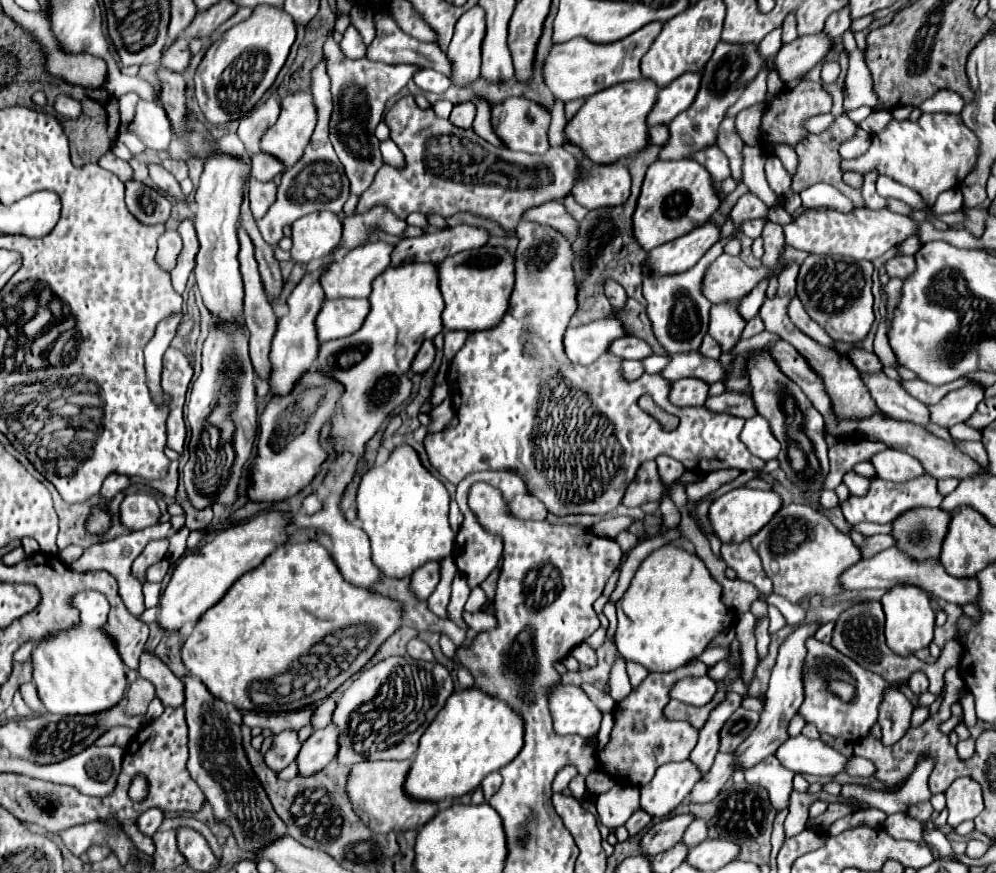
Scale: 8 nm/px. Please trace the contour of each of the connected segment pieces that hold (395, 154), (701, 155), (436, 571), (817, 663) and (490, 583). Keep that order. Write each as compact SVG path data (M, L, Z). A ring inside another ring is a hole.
M391 139L381 143L381 153L383 153L383 159L385 159L387 165L397 167L397 169L401 169L401 167L405 165L405 157L403 157L401 149L399 149Z
M711 145L705 151L699 151L697 155L693 155L693 159L697 159L697 163L701 163L717 183L729 177L729 161L725 159L725 155L717 145Z
M440 562L438 563L426 563L425 567L421 567L417 573L413 573L411 583L409 583L409 591L419 601L429 599L429 595L435 591L435 587L437 587L437 583L440 581Z
M809 639L807 643L807 663L805 663L805 703L801 705L801 715L807 723L813 723L819 733L829 733L833 737L845 737L845 741L855 743L869 735L871 727L877 723L879 705L883 701L885 689L891 685L873 671L867 671L847 659L831 645L825 645L817 639ZM855 685L855 697L851 701L843 701L837 695L837 687Z
M495 569L495 571L493 571L493 575L489 575L489 579L487 579L485 583L481 583L481 589L483 589L483 591L485 591L485 595L487 595L487 601L493 601L493 597L495 597L497 579L499 579L499 571Z

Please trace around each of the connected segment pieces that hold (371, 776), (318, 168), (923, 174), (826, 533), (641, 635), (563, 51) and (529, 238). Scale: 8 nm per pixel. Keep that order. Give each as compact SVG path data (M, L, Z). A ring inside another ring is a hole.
M365 761L357 763L351 769L347 791L353 803L353 809L361 815L365 823L369 823L371 831L377 833L389 833L389 831L409 831L419 829L427 821L435 817L439 811L439 803L431 801L419 801L405 793L403 785L407 779L407 773L411 769L411 761Z
M321 61L317 65L317 69L313 71L313 89L311 89L311 93L315 97L317 115L319 115L315 133L311 137L311 143L309 143L303 159L299 159L293 167L283 171L281 185L277 187L275 203L269 207L265 217L257 219L257 227L263 235L263 239L273 247L283 239L283 227L285 225L291 225L299 217L309 215L313 211L321 211L321 209L341 213L345 201L349 199L349 179L347 179L347 175L343 171L343 165L339 163L339 159L333 151L333 145L329 143L329 115L333 111L333 105L331 105L329 77L325 73L325 61Z
M925 113L917 121L893 119L881 133L873 135L871 147L865 155L841 163L841 171L855 171L865 175L875 169L893 181L917 191L923 201L933 207L939 193L963 183L965 175L977 161L977 137L959 115L951 113Z
M783 505L765 529L755 533L749 541L761 557L767 577L773 581L773 591L791 603L799 603L801 595L813 595L813 591L839 595L841 587L837 587L837 575L861 559L851 537L841 533L823 513L809 505Z
M665 545L637 567L629 589L617 603L617 619L617 651L649 671L667 673L699 657L721 631L737 621L737 615L725 607L721 585L697 555Z
M653 21L639 31L631 33L625 39L619 39L615 43L591 43L585 37L575 37L567 43L553 45L551 55L545 63L545 81L551 89L551 93L561 101L575 101L575 99L587 99L595 95L601 89L613 87L617 83L637 81L641 79L641 57L651 47L653 39L659 35L663 23Z
M519 223L517 227L517 237L519 237L519 247L517 247L517 253L515 253L515 267L517 267L517 283L515 283L515 289L513 289L513 295L511 295L511 303L509 303L509 311L505 313L505 319L499 323L497 329L489 329L489 331L481 331L481 333L469 333L467 335L467 341L465 345L457 351L457 355L451 359L451 367L449 367L449 395L453 399L453 409L455 409L455 415L459 417L459 423L457 427L449 427L449 429L443 429L439 433L433 433L433 435L427 435L423 439L423 445L425 445L425 451L427 451L427 457L429 457L429 463L453 485L457 485L465 475L469 473L475 473L475 471L485 471L485 469L509 469L509 471L517 471L517 475L521 477L527 477L529 473L529 491L541 499L547 507L549 507L549 513L555 513L559 515L559 499L561 499L561 515L577 515L577 513L589 513L589 515L607 515L609 511L613 511L621 499L623 499L623 493L625 493L625 487L629 485L629 481L633 481L633 475L637 471L637 467L643 463L643 461L649 461L649 459L655 459L657 455L671 455L673 459L681 461L685 465L687 471L697 471L697 473L713 473L713 471L719 471L719 469L741 469L741 471L747 471L747 469L761 469L765 463L761 463L761 459L757 457L751 457L749 451L745 451L745 445L739 441L739 433L745 425L745 419L739 419L739 417L733 417L733 415L725 415L725 413L717 413L713 415L711 411L705 411L703 407L673 407L667 399L669 395L669 387L671 383L665 383L665 379L661 379L659 375L649 375L649 377L641 377L639 381L625 381L621 377L621 359L617 359L615 355L601 355L601 359L597 359L597 363L589 365L589 367L569 367L569 365L563 365L565 361L565 351L563 351L563 333L569 325L569 319L573 317L577 305L575 305L575 293L577 293L577 287L573 285L575 279L573 279L573 250L569 247L569 239L563 237L559 231L553 231L551 227L539 227L537 223ZM643 393L649 393L653 397L653 401L665 409L667 413L673 413L679 417L679 427L671 433L663 431L661 425L649 417L647 413L643 413L639 407L637 407L637 399L643 395ZM537 419L543 419L541 423L541 429L545 431L535 431L537 427Z

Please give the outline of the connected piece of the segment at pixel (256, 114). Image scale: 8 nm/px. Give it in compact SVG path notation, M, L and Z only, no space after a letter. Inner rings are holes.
M271 93L267 101L253 107L253 111L249 111L249 115L241 119L237 133L245 143L245 149L249 155L259 151L261 137L277 121L277 117L279 117L279 95Z

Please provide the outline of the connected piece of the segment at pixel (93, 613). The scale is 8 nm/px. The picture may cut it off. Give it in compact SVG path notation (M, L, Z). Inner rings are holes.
M93 591L87 593L87 603L83 601L83 605L87 605L87 611L79 615L77 627L39 643L33 653L33 683L49 713L95 715L115 707L125 697L125 665L117 655L117 647L113 647L113 641L101 629L107 623L109 602L105 595Z

